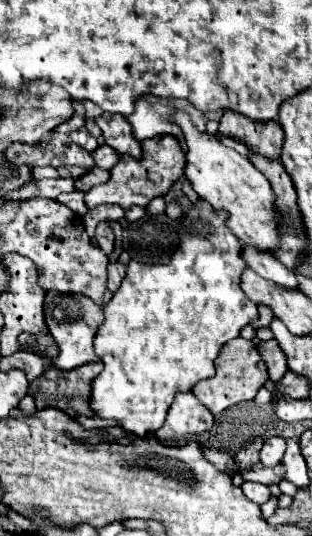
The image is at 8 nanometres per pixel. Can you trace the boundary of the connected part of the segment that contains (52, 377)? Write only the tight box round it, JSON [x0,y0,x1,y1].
[28,362,102,416]

